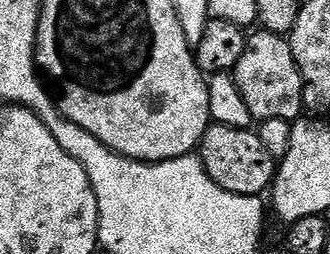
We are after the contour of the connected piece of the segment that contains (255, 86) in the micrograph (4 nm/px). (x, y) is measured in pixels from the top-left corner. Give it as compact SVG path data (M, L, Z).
M265 30L255 31L247 39L244 55L240 62L236 62L232 75L240 90L240 98L244 98L255 121L280 118L293 122L303 115L302 75L287 37Z

